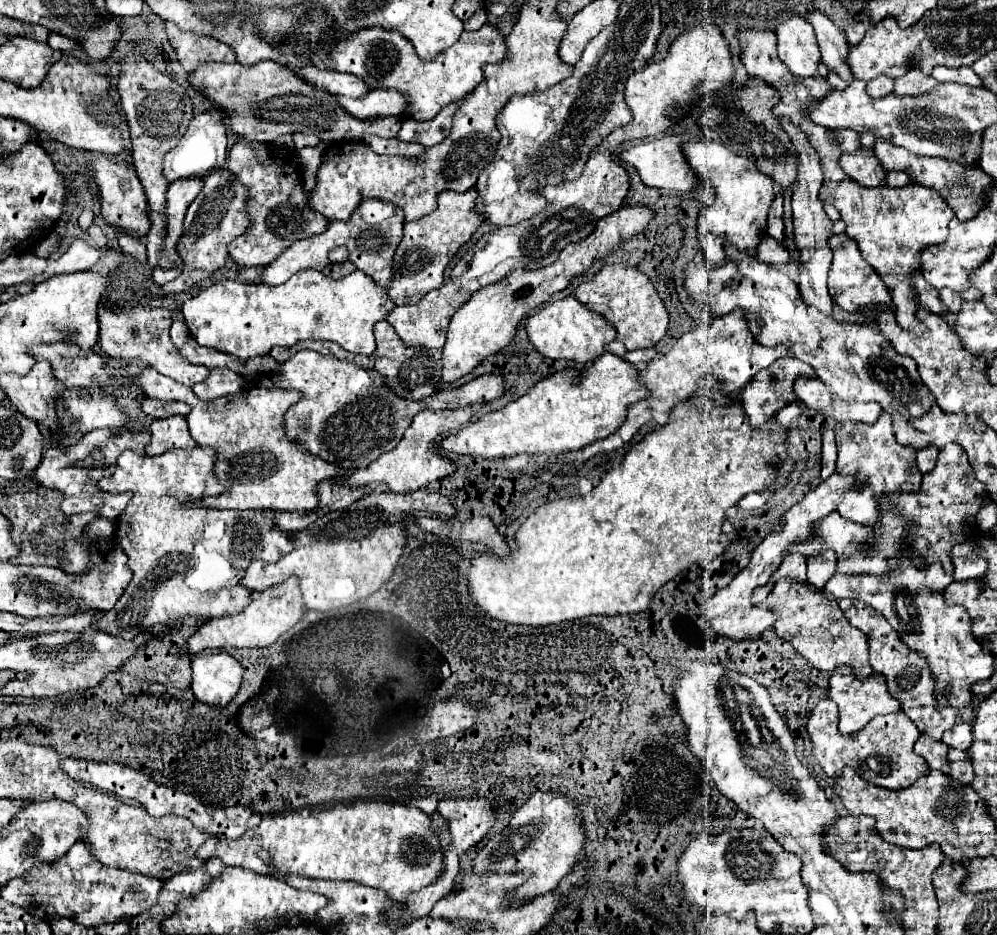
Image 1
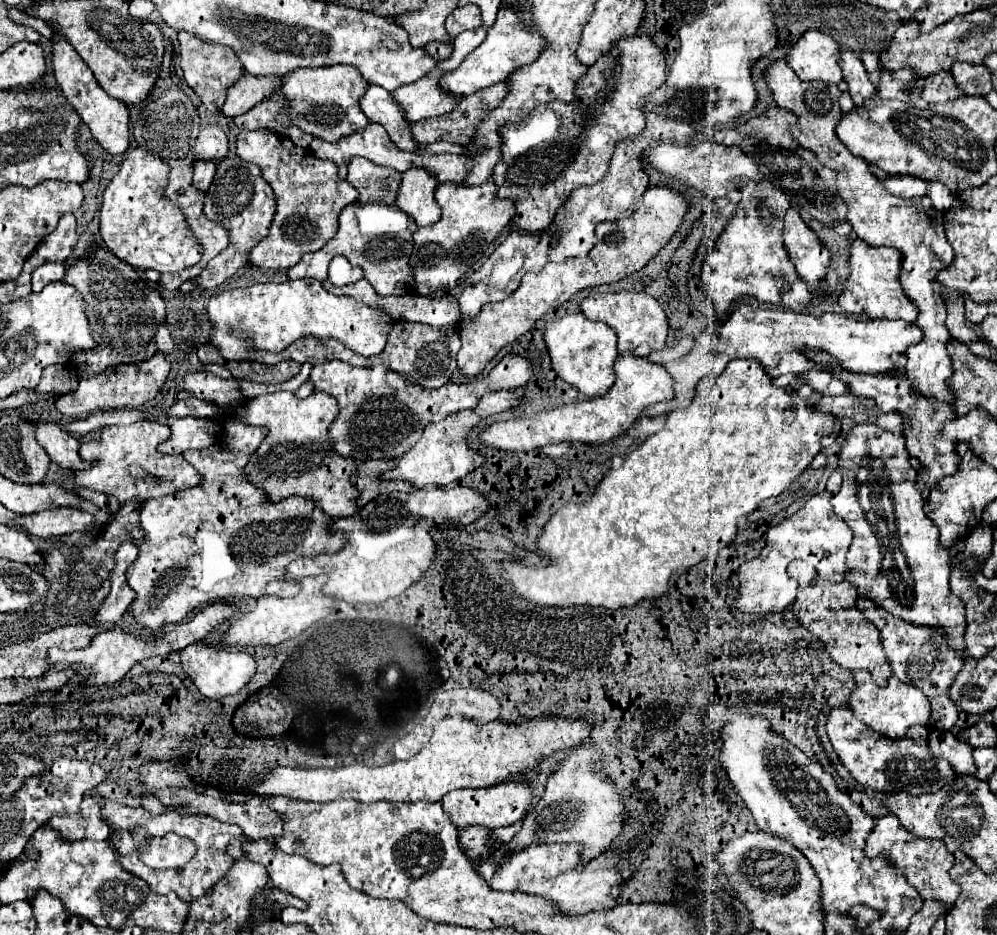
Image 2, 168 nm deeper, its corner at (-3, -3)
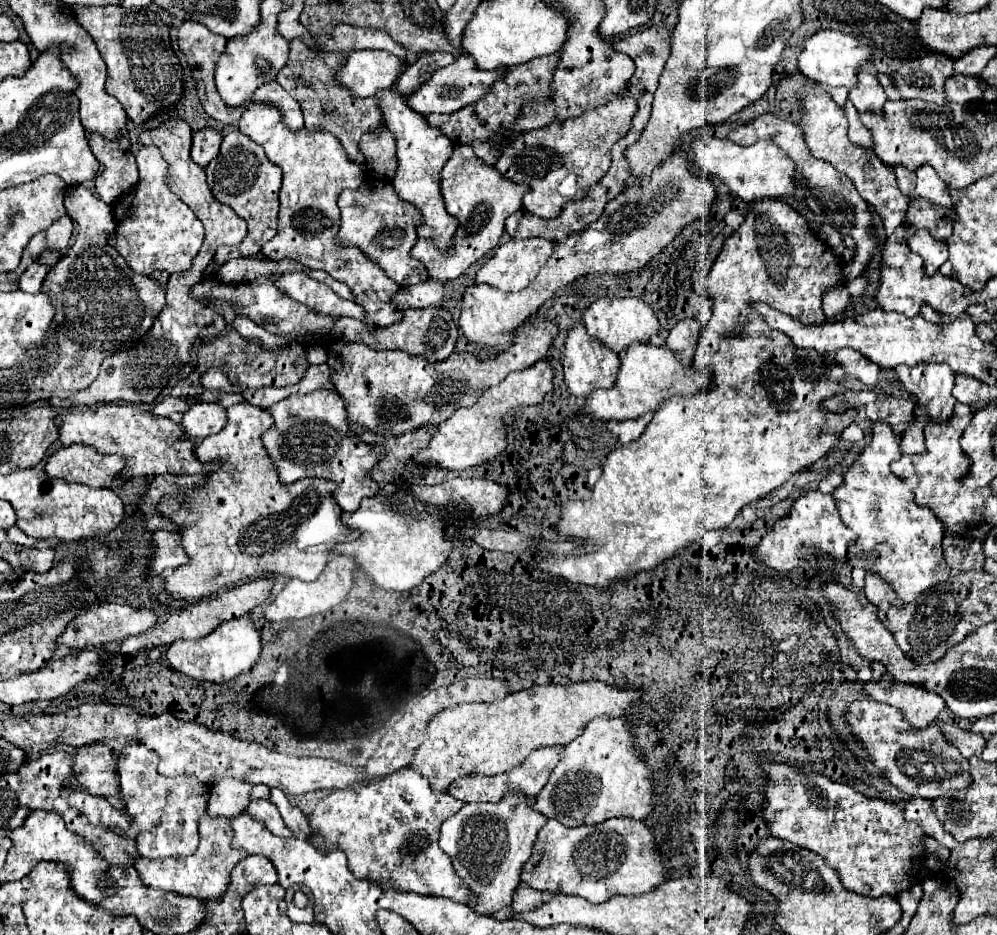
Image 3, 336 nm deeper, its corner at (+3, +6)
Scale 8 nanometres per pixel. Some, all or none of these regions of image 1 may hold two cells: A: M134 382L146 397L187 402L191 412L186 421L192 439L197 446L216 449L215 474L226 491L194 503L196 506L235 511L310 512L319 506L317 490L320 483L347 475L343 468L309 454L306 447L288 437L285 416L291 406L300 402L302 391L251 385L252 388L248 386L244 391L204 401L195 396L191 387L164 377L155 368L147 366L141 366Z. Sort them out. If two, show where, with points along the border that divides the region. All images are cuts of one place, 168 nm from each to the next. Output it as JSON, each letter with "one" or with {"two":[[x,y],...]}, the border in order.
{"A":"one"}

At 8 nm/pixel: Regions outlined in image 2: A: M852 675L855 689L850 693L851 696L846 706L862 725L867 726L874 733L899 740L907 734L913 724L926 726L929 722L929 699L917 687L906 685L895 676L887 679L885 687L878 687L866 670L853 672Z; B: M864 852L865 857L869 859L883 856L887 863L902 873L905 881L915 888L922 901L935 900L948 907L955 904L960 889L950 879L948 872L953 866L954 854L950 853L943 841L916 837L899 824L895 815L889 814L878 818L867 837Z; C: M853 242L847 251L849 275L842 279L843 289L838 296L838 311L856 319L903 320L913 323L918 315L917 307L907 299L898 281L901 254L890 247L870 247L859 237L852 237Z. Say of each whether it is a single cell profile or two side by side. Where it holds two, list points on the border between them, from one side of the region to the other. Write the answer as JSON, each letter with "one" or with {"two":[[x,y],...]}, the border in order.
{"A":"one","B":"one","C":"one"}

